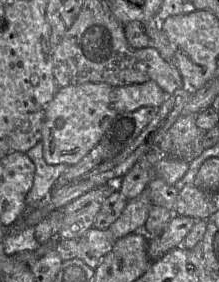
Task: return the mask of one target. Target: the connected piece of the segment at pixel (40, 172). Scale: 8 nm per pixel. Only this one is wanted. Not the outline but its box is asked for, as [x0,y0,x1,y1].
[25,142,69,210]

